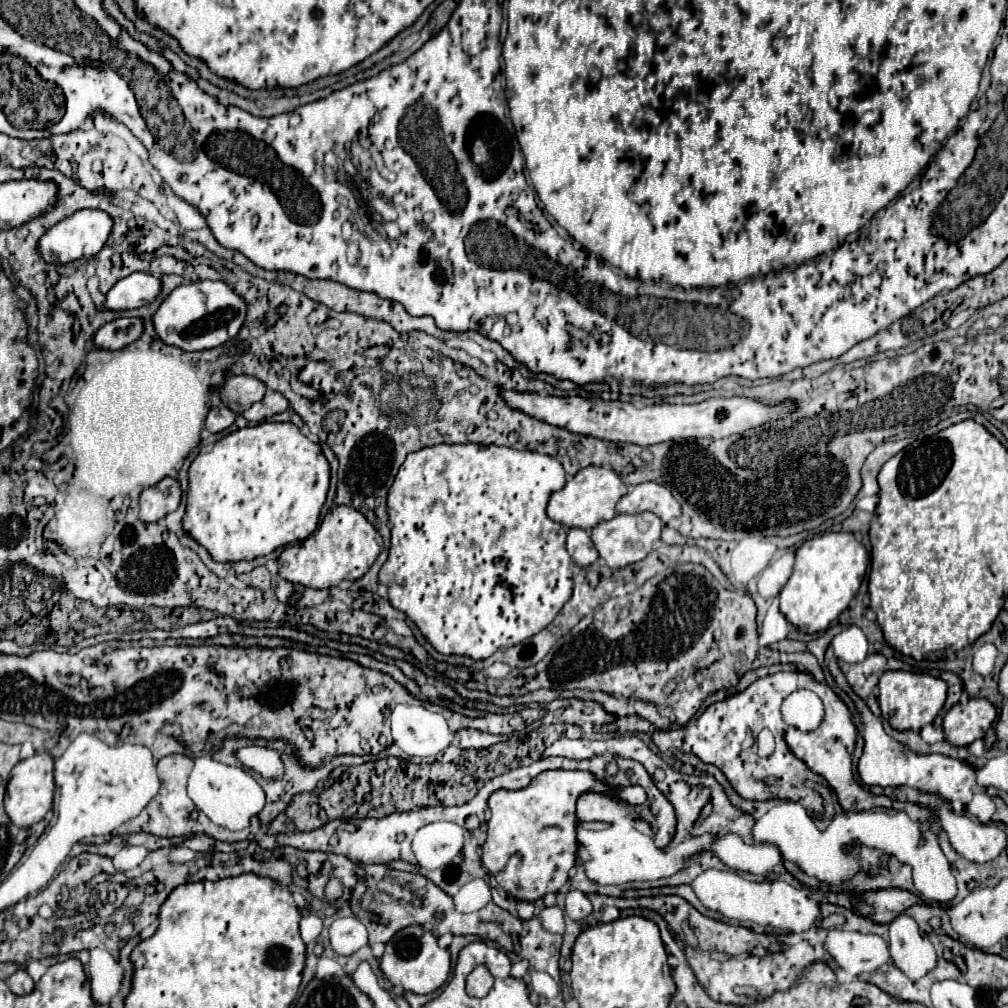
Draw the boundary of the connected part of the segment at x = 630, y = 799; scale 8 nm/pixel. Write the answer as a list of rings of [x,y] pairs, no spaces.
[[[628,786],[628,788],[620,788],[620,790],[614,790],[612,792],[614,796],[622,798],[624,802],[636,806],[636,804],[642,804],[646,800],[646,792],[642,786]]]

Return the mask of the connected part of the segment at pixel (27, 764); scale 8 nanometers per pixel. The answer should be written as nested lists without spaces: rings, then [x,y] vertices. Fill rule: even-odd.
[[[38,752],[26,760],[20,760],[12,768],[4,806],[6,806],[6,814],[16,826],[28,828],[40,822],[46,816],[46,812],[52,808],[52,798],[54,798],[54,772],[52,770],[54,770],[54,758],[48,752]]]

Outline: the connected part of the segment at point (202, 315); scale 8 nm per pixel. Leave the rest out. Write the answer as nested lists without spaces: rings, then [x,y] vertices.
[[[200,280],[192,284],[178,286],[156,310],[154,328],[158,336],[186,352],[208,350],[232,340],[244,326],[248,314],[248,302],[240,298],[226,282],[220,280]]]

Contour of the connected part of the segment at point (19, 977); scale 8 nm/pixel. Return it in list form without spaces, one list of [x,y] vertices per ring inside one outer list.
[[[18,970],[14,972],[8,980],[6,980],[8,988],[18,994],[18,996],[24,996],[24,994],[30,994],[34,990],[34,980],[24,972],[24,970]]]

